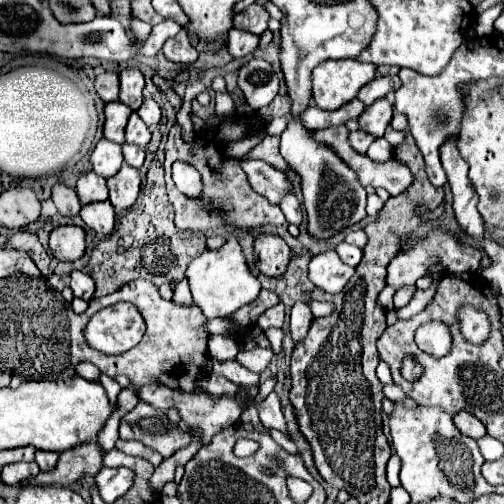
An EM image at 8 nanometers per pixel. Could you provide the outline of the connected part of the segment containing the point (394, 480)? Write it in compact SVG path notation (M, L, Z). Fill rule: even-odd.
M394 454L394 456L388 460L388 482L390 482L392 488L398 488L398 486L400 486L398 472L400 472L400 458Z

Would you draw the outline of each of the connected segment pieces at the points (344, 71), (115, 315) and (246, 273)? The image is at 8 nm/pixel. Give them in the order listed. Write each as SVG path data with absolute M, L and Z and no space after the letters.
M326 60L318 64L312 72L312 98L314 104L322 110L336 110L346 102L354 100L358 90L376 78L376 66L364 64L358 60Z
M116 302L96 312L86 326L86 340L105 354L121 354L136 346L146 330L144 318L130 302Z
M230 236L226 244L222 244L218 250L208 250L202 256L194 258L186 270L186 278L190 282L190 290L196 306L200 306L206 318L228 316L238 308L254 302L262 290L258 278L250 272L244 252L234 236Z

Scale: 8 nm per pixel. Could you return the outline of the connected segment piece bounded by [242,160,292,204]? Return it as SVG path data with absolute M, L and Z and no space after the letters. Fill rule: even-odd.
M246 160L242 168L248 174L252 188L264 194L272 204L280 204L282 198L292 192L292 182L288 176L268 164L262 164L260 160Z

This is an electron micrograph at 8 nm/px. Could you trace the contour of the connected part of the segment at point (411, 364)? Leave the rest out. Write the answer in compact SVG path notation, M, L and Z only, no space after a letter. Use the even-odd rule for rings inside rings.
M406 356L404 358L404 362L402 362L402 376L406 378L406 380L418 380L420 376L422 376L422 372L424 372L424 368L414 360L414 356Z

